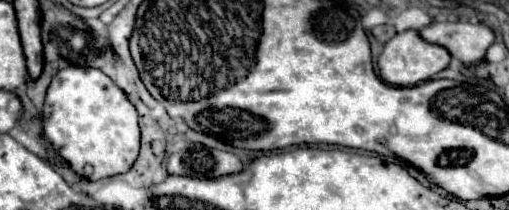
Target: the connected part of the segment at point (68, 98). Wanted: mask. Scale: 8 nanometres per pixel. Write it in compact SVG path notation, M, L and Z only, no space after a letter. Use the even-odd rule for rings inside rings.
M79 66L59 70L47 90L41 119L51 146L81 176L86 164L95 168L93 180L123 174L131 170L139 156L137 110L125 92L101 70Z

